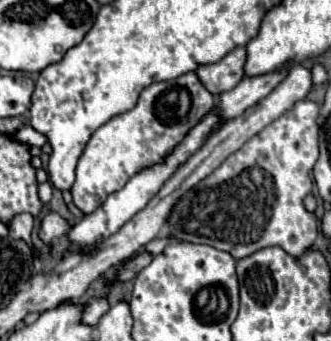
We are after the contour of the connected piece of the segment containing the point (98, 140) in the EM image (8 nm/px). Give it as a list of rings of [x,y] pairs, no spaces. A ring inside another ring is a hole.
[[[187,72],[169,82],[155,82],[147,86],[133,110],[111,118],[91,134],[75,170],[75,204],[85,210],[85,214],[91,214],[105,202],[111,192],[121,190],[125,182],[141,168],[161,162],[163,156],[169,154],[169,150],[173,150],[173,146],[189,132],[189,128],[213,108],[213,104],[213,94],[209,94],[205,86],[201,86],[195,72]],[[169,90],[171,104],[165,96]]]

